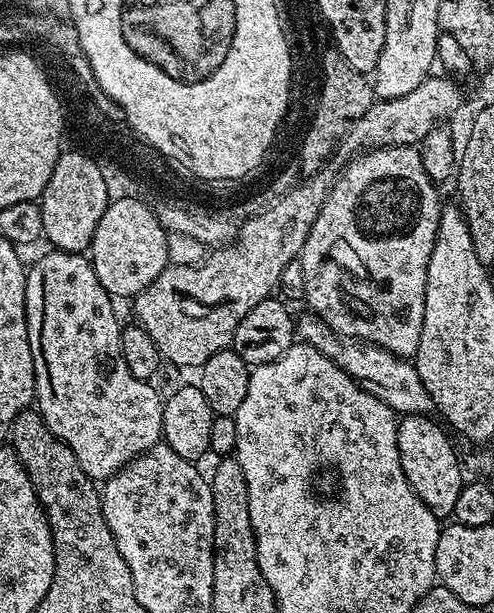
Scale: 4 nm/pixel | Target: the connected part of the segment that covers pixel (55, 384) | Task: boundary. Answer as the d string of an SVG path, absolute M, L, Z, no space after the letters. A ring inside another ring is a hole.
M51 249L33 267L26 272L26 323L28 324L28 340L32 348L32 360L34 361L34 393L36 395L36 409L48 424L48 428L68 448L72 448L72 456L80 460L80 468L90 478L105 480L111 478L120 468L124 468L136 456L140 456L148 448L159 445L162 438L162 404L163 395L153 390L153 385L144 380L136 380L132 372L128 372L128 364L124 364L122 355L122 326L118 322L118 314L114 311L115 299L106 291L104 284L96 280L94 265L90 263L85 253L66 254L63 250Z

